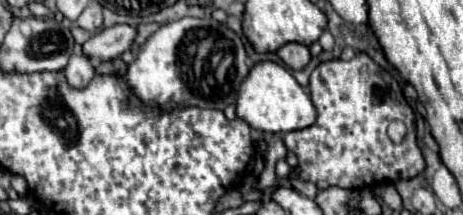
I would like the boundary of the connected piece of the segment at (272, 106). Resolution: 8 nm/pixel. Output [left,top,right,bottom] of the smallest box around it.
[237,61,315,133]

